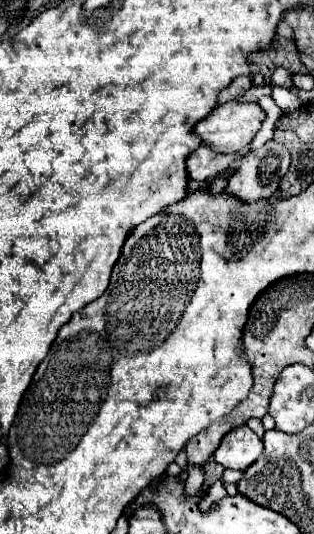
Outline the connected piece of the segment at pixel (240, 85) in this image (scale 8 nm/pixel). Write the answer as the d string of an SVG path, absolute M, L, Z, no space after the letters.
M237 77L237 79L233 79L233 81L231 81L231 85L229 85L229 87L225 87L225 89L219 93L217 101L219 101L219 103L233 101L233 99L241 97L245 91L249 91L251 87L253 87L251 77Z

